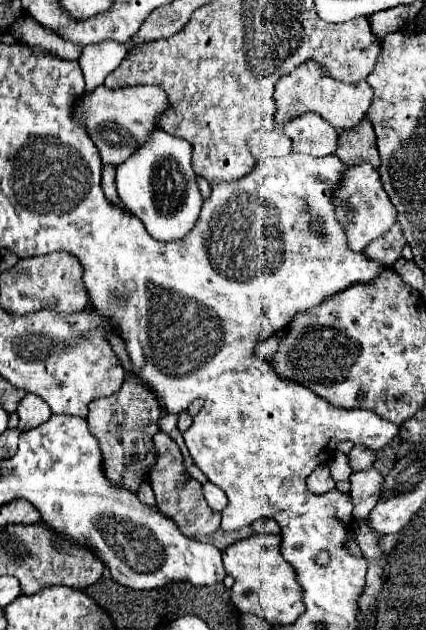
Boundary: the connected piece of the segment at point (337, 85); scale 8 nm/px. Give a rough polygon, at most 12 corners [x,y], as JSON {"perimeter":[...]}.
{"perimeter":[[309,61],[275,85],[275,121],[319,113],[335,129],[365,117],[367,81],[335,81]]}

